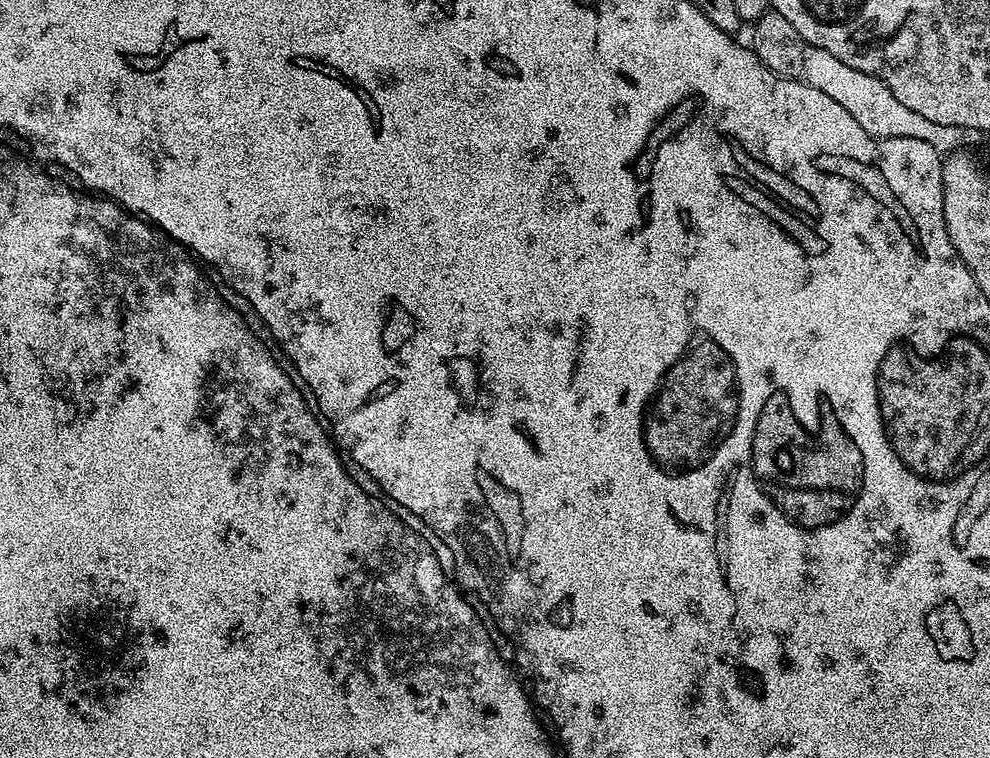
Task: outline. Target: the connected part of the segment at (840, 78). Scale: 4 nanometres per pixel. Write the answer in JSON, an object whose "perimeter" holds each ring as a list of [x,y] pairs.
{"perimeter":[[[809,46],[806,58],[802,58],[802,70],[803,83],[834,98],[834,102],[846,109],[850,118],[873,138],[928,138],[933,135],[933,124],[922,118],[922,114],[914,114],[914,110],[902,106],[882,81],[870,74],[862,74],[862,70],[854,70],[854,66],[846,66],[846,62],[838,62],[838,58],[826,50]]]}

